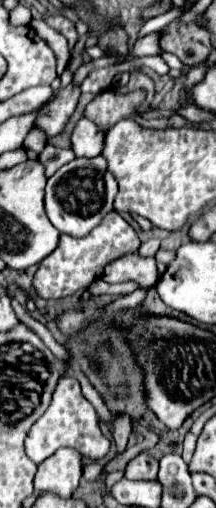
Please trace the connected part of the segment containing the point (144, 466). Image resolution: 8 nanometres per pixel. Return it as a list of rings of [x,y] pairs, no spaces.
[[[140,452],[126,466],[128,480],[152,480],[158,474],[158,460],[150,452]]]

